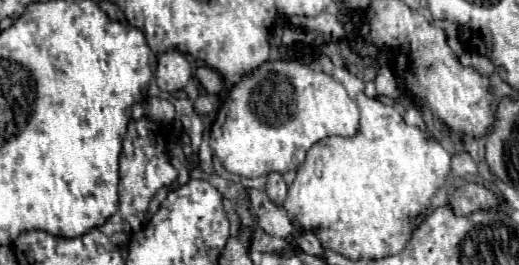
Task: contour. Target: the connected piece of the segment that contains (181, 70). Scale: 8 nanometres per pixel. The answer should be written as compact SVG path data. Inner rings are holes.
M168 50L158 58L158 70L156 70L156 82L160 90L174 92L182 90L186 82L192 76L192 68L184 54L180 50Z

